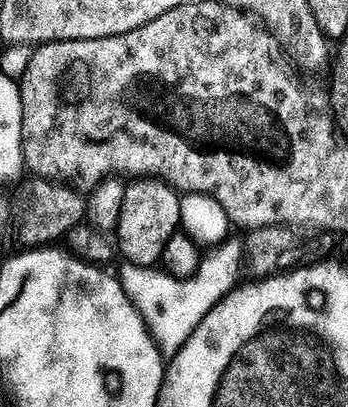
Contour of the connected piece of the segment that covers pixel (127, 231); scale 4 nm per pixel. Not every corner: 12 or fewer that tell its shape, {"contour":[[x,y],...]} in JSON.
{"contour":[[163,180],[126,190],[116,249],[138,271],[179,232],[182,197]]}

